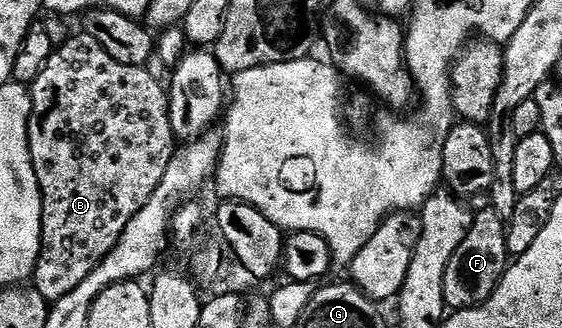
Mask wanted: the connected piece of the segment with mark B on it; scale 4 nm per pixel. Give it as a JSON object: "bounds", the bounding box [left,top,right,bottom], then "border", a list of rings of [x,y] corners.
{"bounds":[29,32,175,303],"border":[[[78,32],[74,38],[69,38],[65,43],[58,45],[54,49],[51,60],[39,72],[39,76],[31,83],[31,93],[33,96],[33,119],[29,122],[29,151],[31,160],[35,168],[35,176],[41,185],[41,203],[43,204],[43,228],[41,229],[41,255],[37,261],[37,267],[33,269],[32,285],[39,291],[48,302],[55,303],[67,292],[75,292],[95,268],[108,254],[113,251],[115,244],[119,244],[121,233],[137,212],[155,196],[155,188],[159,188],[159,180],[163,180],[163,172],[167,172],[167,164],[171,164],[175,153],[175,135],[173,132],[172,118],[169,115],[171,98],[165,95],[165,90],[161,87],[161,82],[145,66],[128,66],[119,64],[115,56],[108,54],[95,40],[95,36],[84,32]]]}

